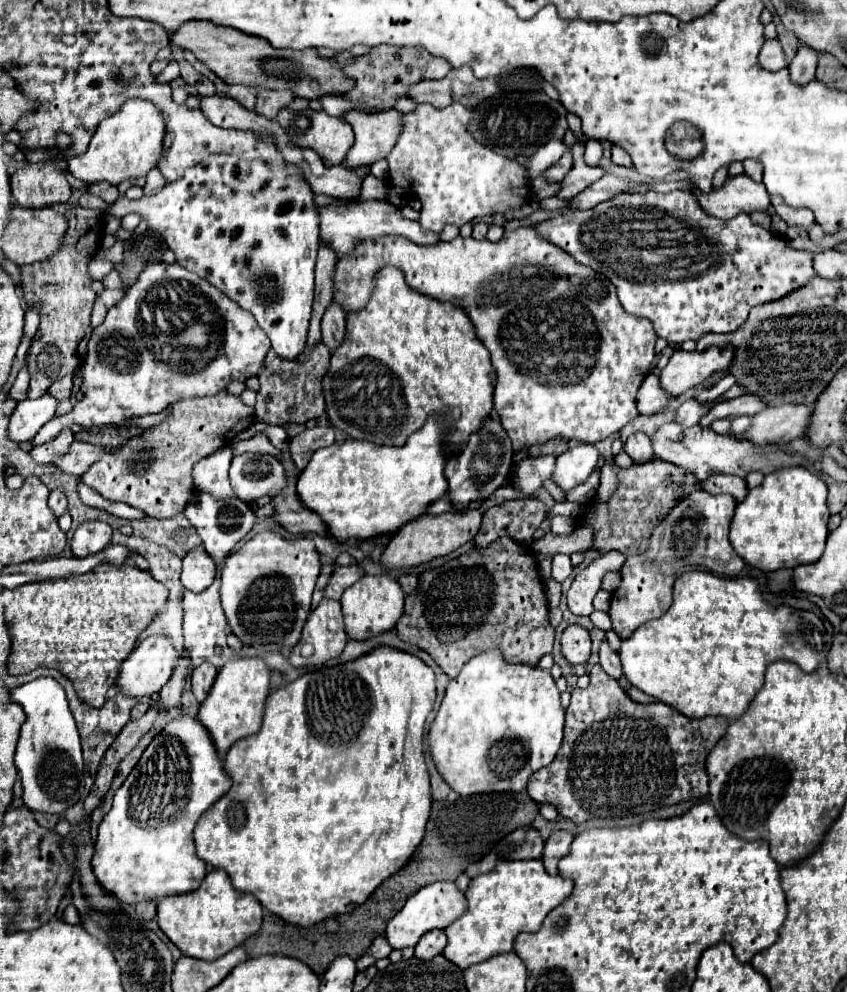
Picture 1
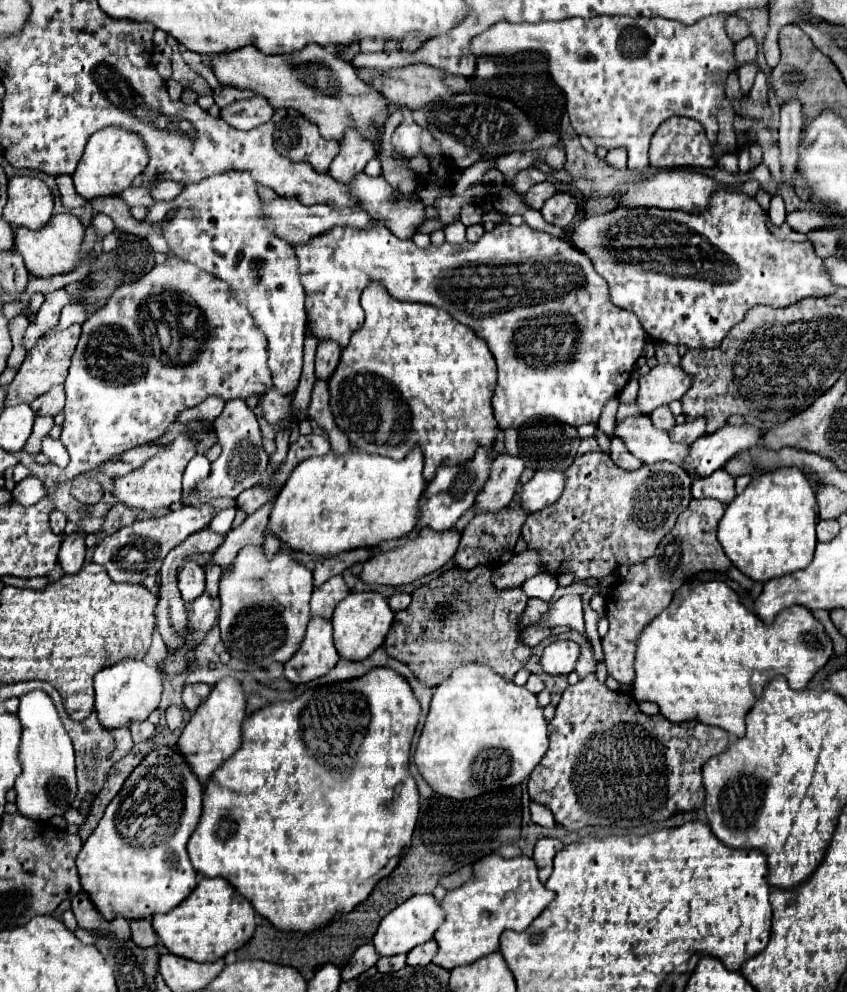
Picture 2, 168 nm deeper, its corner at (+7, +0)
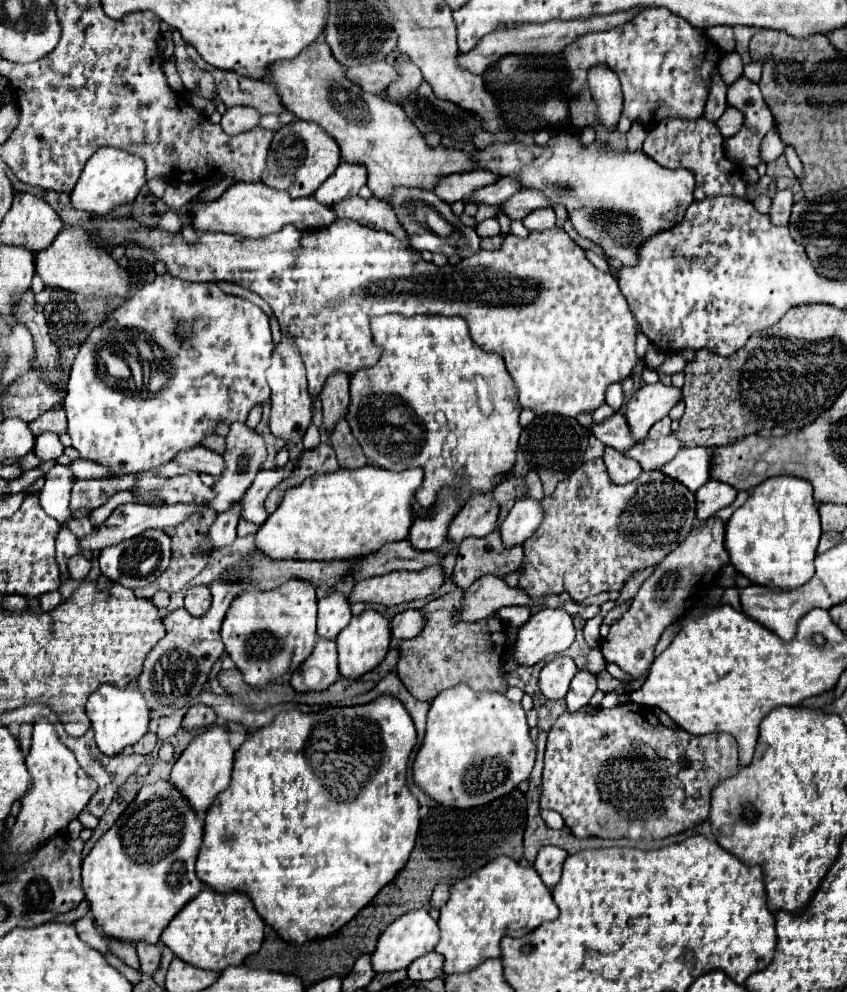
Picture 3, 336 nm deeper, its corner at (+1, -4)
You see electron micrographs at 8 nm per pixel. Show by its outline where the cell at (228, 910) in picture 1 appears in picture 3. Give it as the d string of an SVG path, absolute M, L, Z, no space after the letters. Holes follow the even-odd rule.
M204 889L198 893L162 931L160 941L174 951L182 961L200 969L224 971L230 965L240 965L248 955L256 953L264 939L264 921L254 911L250 897L242 891L218 893Z

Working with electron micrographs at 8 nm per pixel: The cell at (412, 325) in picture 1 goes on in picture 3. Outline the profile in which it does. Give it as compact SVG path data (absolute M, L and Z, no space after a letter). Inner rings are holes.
M390 313L390 315L372 317L370 319L370 329L372 329L372 341L374 341L374 345L378 345L382 349L382 355L380 355L376 365L358 369L350 375L350 405L348 405L348 413L346 413L346 421L352 429L352 433L356 435L356 439L360 441L368 461L372 461L378 467L386 467L386 469L394 469L394 471L402 471L406 467L422 467L424 469L424 483L418 489L416 501L424 509L430 507L430 503L434 503L434 499L438 499L438 491L446 485L466 487L466 493L470 495L472 491L486 491L486 487L492 487L494 479L498 479L498 475L508 475L514 461L516 461L518 437L520 437L522 429L518 425L518 415L520 415L518 397L514 395L514 383L510 383L510 375L504 367L504 359L498 353L484 351L470 337L468 325L462 317L444 317L444 315L404 317L404 315L398 315L398 313Z

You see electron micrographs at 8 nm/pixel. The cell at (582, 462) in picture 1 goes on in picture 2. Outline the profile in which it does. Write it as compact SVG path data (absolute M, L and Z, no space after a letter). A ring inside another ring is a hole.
M536 471L534 477L526 485L522 485L522 491L518 493L520 507L526 511L526 515L542 511L562 495L564 481L564 473Z

